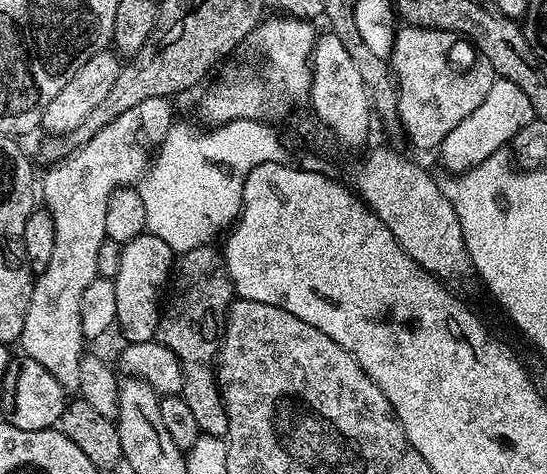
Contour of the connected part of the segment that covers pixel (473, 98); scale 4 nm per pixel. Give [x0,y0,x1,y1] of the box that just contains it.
[388,26,496,149]

